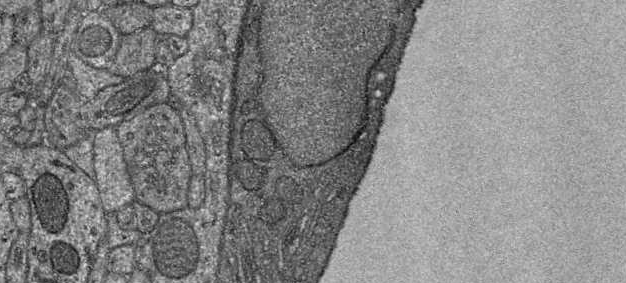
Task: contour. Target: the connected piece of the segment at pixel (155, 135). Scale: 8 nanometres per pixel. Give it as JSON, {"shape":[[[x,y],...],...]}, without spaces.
{"shape":[[[171,102],[151,106],[133,119],[120,123],[117,134],[136,200],[159,214],[188,207],[188,190],[193,174],[177,107]]]}

